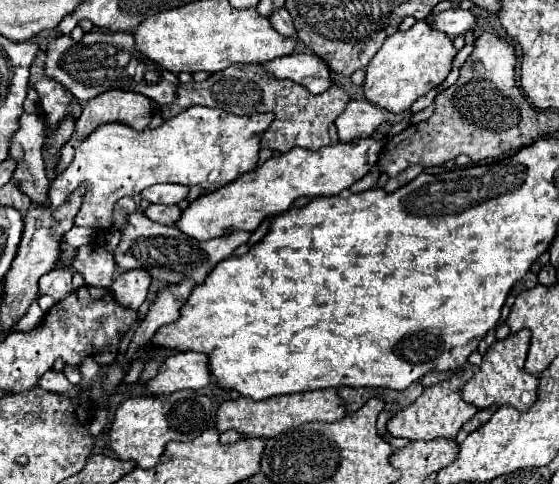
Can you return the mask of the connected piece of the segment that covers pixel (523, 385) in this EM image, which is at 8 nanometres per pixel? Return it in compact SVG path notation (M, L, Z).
M525 328L517 334L509 334L505 340L497 340L483 356L483 364L479 372L465 384L463 400L473 404L477 410L485 410L489 406L495 406L495 408L511 406L519 412L529 410L537 400L537 386L539 386L539 378L523 370L527 350L529 350L529 338L531 338L531 332Z

